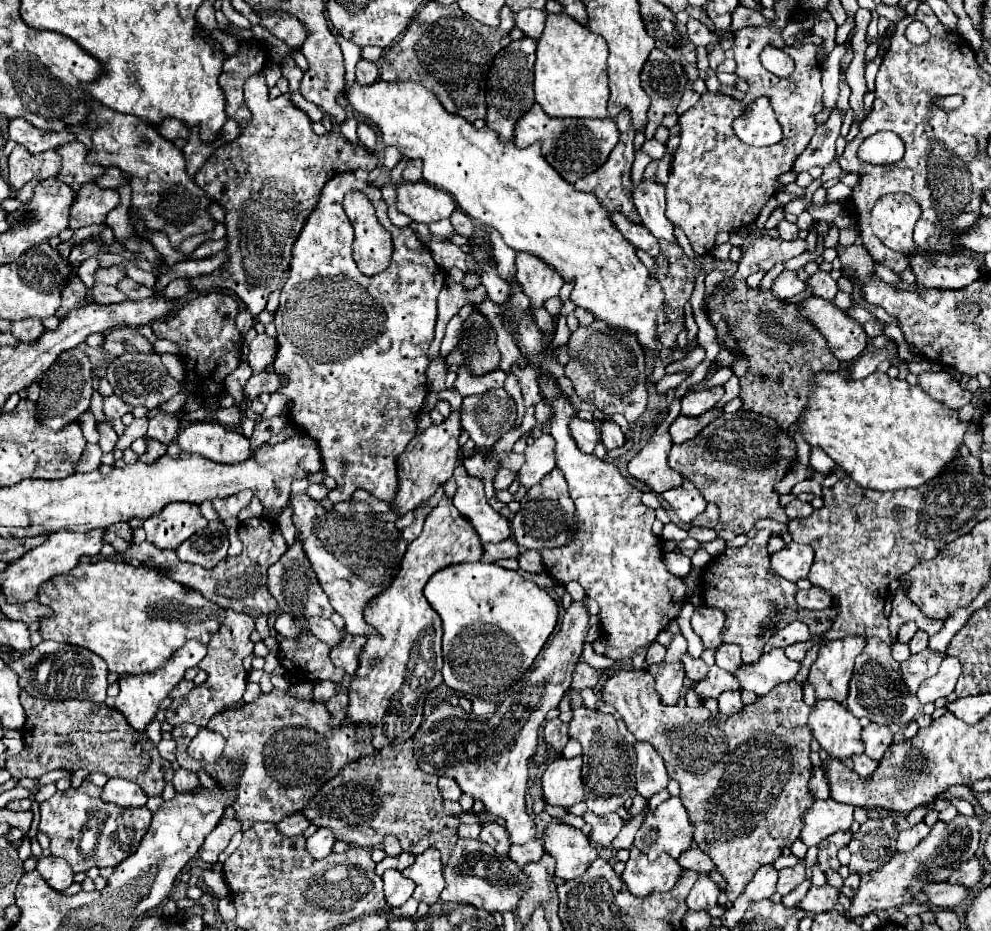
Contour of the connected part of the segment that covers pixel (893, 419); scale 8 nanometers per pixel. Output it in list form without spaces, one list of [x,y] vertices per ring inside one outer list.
[[[847,369],[821,371],[813,377],[813,389],[809,393],[805,413],[797,419],[795,431],[803,433],[803,439],[811,447],[821,447],[853,481],[865,489],[895,491],[923,485],[937,477],[945,465],[959,453],[963,435],[969,423],[959,423],[957,411],[927,397],[919,385],[909,385],[901,379],[891,379],[887,373],[871,373],[865,379],[849,379]]]

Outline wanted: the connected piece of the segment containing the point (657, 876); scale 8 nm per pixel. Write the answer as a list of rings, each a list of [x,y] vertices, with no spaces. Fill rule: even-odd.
[[[633,845],[627,867],[623,871],[623,881],[633,895],[643,897],[653,891],[669,891],[681,875],[683,867],[675,859],[661,853],[655,861],[649,861],[647,855]]]

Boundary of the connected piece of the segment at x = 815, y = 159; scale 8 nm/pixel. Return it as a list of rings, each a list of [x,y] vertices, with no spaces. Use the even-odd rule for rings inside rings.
[[[833,109],[829,119],[823,125],[817,127],[811,143],[799,155],[799,159],[795,161],[795,171],[797,173],[809,171],[815,165],[825,167],[827,163],[831,163],[835,159],[835,141],[839,137],[841,123],[843,123],[843,113],[839,109]]]

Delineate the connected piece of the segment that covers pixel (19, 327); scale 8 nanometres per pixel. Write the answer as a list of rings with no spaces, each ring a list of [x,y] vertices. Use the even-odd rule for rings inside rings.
[[[21,319],[21,321],[11,321],[11,333],[21,339],[21,341],[35,341],[39,333],[43,331],[43,323],[39,319]]]

